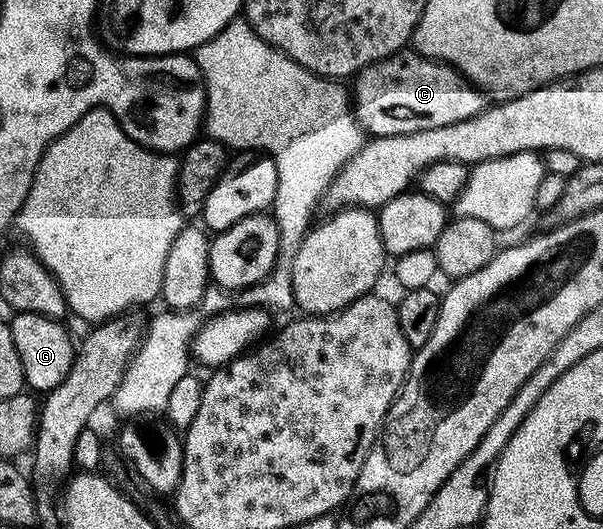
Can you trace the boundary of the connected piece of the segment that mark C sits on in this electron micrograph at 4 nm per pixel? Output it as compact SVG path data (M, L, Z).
M401 51L392 57L376 61L361 69L354 78L350 89L350 100L360 128L372 137L389 137L403 133L417 133L434 127L446 127L450 123L462 123L462 119L470 119L484 112L486 97L467 77L464 77L452 66L442 61L433 61L415 51Z

